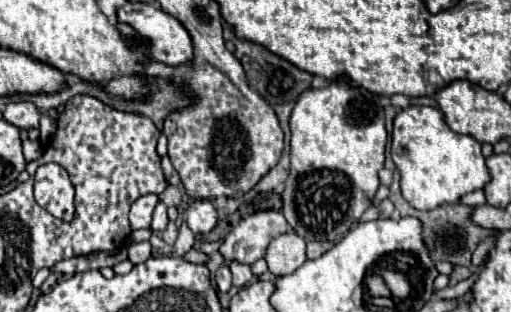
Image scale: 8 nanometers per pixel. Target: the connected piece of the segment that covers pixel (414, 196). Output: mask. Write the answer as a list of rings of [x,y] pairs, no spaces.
[[[408,106],[394,118],[392,160],[402,176],[402,196],[416,210],[432,210],[458,202],[464,194],[484,188],[490,180],[480,142],[452,132],[442,112],[432,106]]]

